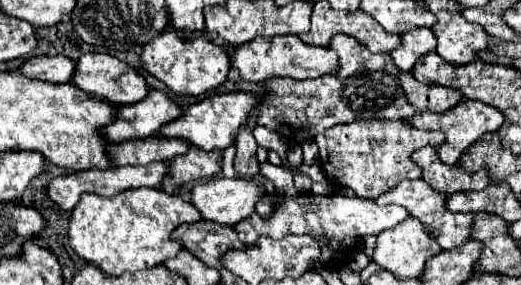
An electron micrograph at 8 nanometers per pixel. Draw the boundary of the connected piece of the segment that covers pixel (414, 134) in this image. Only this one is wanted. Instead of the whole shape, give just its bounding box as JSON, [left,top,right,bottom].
[315,120,445,198]

